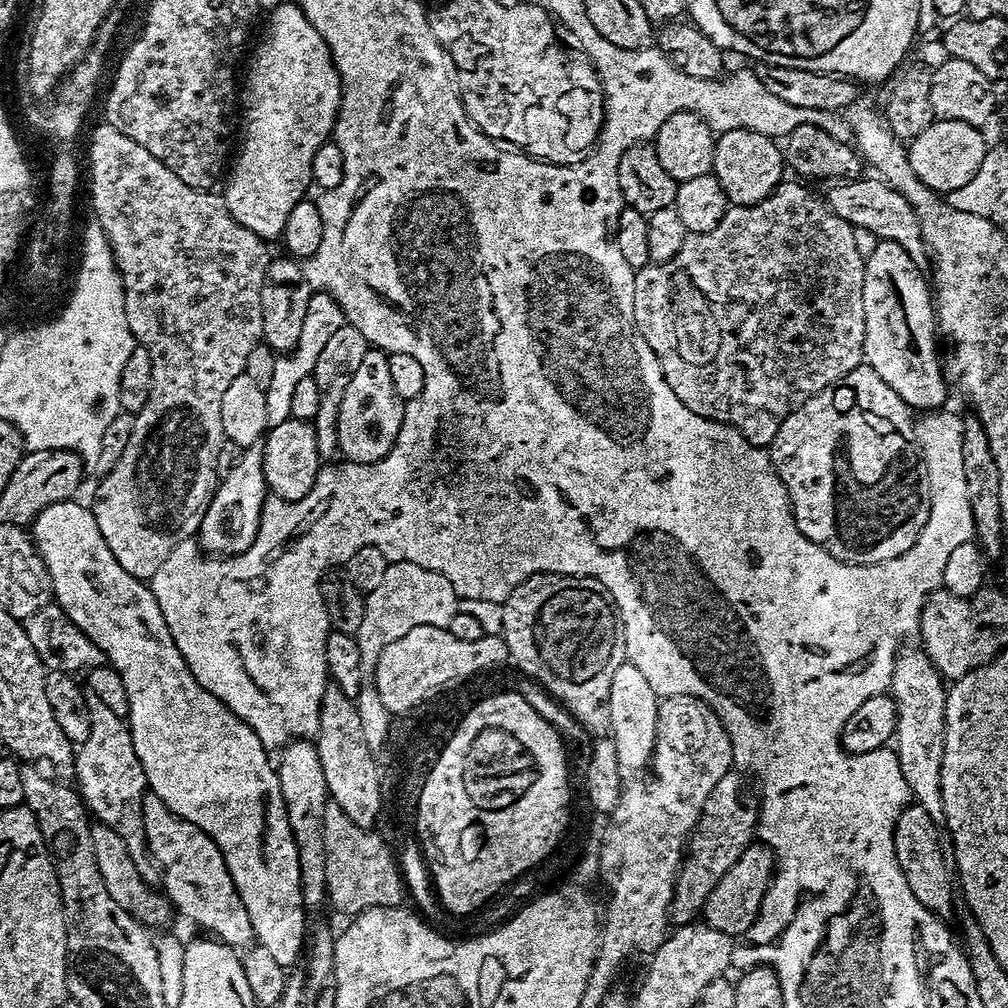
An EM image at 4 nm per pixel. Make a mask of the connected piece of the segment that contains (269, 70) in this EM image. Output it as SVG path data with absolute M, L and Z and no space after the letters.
M295 2L277 3L276 7L267 13L268 25L264 28L264 37L256 44L256 49L252 52L252 61L248 64L248 89L242 92L242 112L244 108L244 121L238 124L238 144L240 140L240 149L235 149L234 159L230 164L230 171L227 173L226 181L228 185L222 189L222 195L226 206L230 210L230 214L239 224L246 226L246 230L254 230L254 234L258 234L261 240L272 242L272 239L283 237L284 227L286 226L286 218L290 216L290 210L294 208L299 200L305 199L307 188L312 184L312 162L314 154L318 150L318 146L329 143L331 134L338 124L340 114L340 97L342 95L342 85L340 83L340 75L332 62L332 52L326 46L326 42L322 38L322 34L318 34L318 30L314 30L314 26L306 18L303 10L296 5Z

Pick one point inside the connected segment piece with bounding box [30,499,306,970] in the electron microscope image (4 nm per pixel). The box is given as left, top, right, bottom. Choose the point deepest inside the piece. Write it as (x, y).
(208, 767)

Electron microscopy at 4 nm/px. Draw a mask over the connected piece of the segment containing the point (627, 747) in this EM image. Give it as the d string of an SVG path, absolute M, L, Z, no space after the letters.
M627 662L614 670L614 682L610 682L611 739L616 742L618 762L621 769L640 768L649 763L652 746L656 742L656 705L658 693L638 670L638 666Z

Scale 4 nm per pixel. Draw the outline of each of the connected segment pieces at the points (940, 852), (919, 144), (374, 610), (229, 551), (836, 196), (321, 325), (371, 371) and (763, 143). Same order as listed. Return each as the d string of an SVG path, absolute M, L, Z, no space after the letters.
M909 803L896 818L894 850L898 866L902 866L902 874L906 878L908 892L914 894L914 898L918 898L918 902L922 902L922 906L926 906L933 916L948 918L952 912L952 903L958 900L958 892L954 887L954 872L946 848L940 845L940 832L936 828L939 828L937 820L930 818L923 806Z
M936 120L907 145L910 166L914 166L914 174L918 174L918 178L936 193L947 194L958 190L958 186L970 182L970 178L974 178L974 170L982 166L986 151L984 134L981 129L966 122Z
M405 560L389 563L382 582L364 597L366 611L362 614L362 626L358 626L355 634L358 654L362 654L362 674L366 678L371 677L382 650L386 650L390 642L398 642L402 634L410 634L414 626L447 628L450 618L454 618L458 610L456 603L458 597L454 586L450 586L441 572L426 570Z
M257 442L243 449L237 455L236 465L219 477L205 507L204 517L200 519L199 547L216 558L237 556L239 552L247 550L260 529L267 492L268 483L264 477L264 446L263 443Z
M871 179L833 183L829 187L832 189L826 192L829 206L840 218L846 218L846 222L850 222L853 228L865 228L866 231L873 232L877 241L898 242L898 246L902 246L902 250L910 254L910 258L921 270L927 269L930 264L928 247L924 244L922 226L918 222L918 214L914 214L914 206L910 206L910 202L906 202L906 198L902 198L902 194L898 194L898 190L891 188L885 180Z
M313 291L306 306L306 316L302 318L302 334L298 334L296 347L287 354L277 355L274 362L274 375L272 375L268 391L264 394L266 398L266 418L269 425L286 422L290 419L290 401L294 398L294 390L298 386L298 382L302 382L302 378L312 375L314 366L318 362L318 354L322 354L322 350L326 347L326 341L345 322L344 310L340 303L332 297L331 292Z
M384 350L368 351L358 370L354 370L346 394L340 399L336 418L338 452L345 461L353 464L373 464L382 459L394 446L402 426L405 401L400 399L398 390L394 390L388 357L389 353Z
M739 128L719 133L712 172L728 195L729 205L757 204L785 179L786 161L781 145L773 137L763 136L748 128Z

